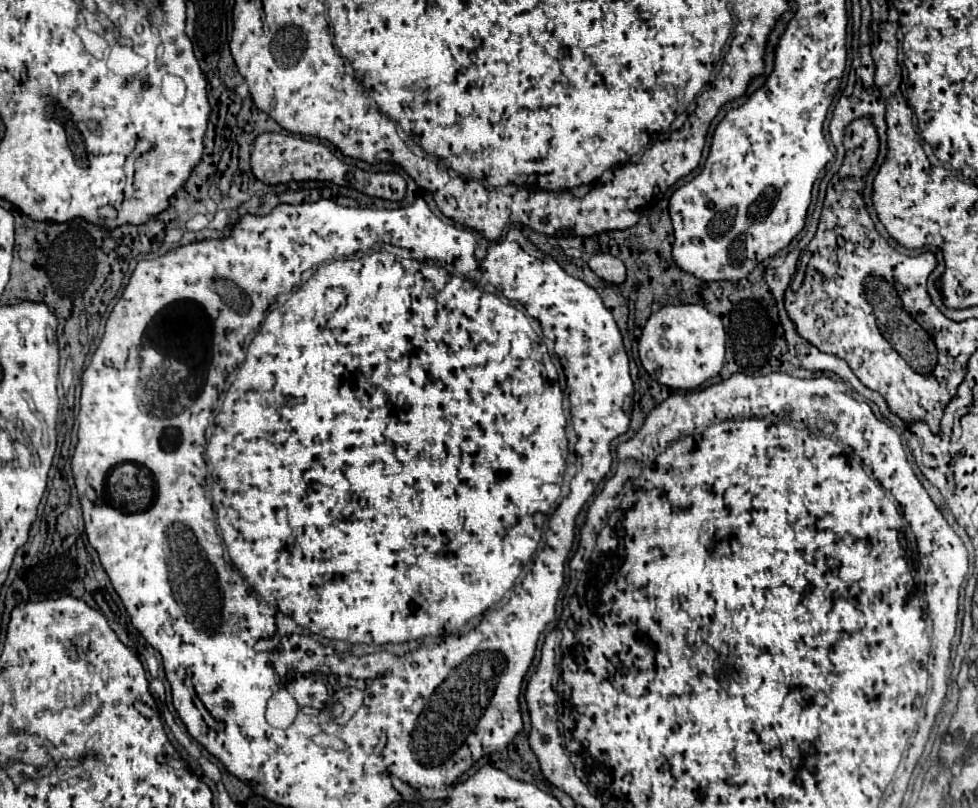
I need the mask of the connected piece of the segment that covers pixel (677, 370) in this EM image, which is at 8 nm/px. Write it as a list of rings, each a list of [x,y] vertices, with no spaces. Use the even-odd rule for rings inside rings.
[[[664,305],[650,315],[640,337],[640,361],[648,375],[672,389],[692,389],[720,373],[724,365],[726,333],[720,317],[702,305]]]

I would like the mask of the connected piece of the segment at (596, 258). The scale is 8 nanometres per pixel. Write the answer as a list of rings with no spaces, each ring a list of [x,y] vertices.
[[[596,253],[592,255],[590,259],[590,269],[602,277],[604,281],[610,281],[610,283],[624,283],[626,279],[626,267],[620,259],[616,259],[614,255],[608,255],[608,253]]]

